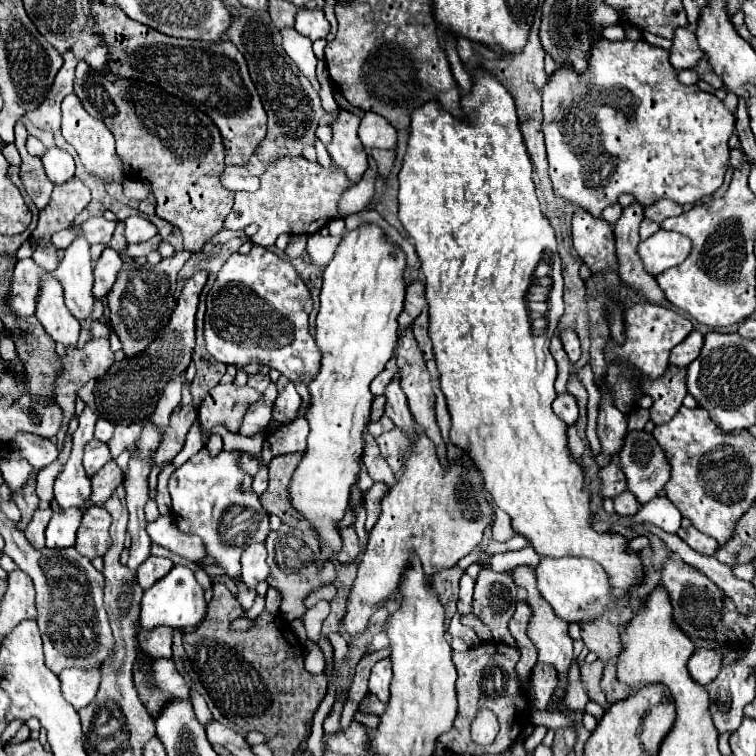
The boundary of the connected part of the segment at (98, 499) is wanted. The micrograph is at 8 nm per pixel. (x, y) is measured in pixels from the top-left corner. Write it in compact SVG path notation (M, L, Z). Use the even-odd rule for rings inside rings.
M109 461L93 479L93 495L87 501L87 505L103 505L107 497L113 495L113 491L123 483L123 471L115 461Z

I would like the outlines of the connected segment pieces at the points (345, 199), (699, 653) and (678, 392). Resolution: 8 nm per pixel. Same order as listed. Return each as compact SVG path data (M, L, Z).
M367 153L368 168L362 179L349 190L344 192L339 200L338 219L345 219L349 215L358 213L366 208L370 203L375 191L375 178L377 175L377 165L373 157Z
M697 647L695 653L689 659L689 673L691 677L707 687L707 683L711 683L711 679L715 679L715 675L719 675L721 671L721 659L723 655L715 649L707 649L707 647Z
M669 365L663 377L659 379L641 379L641 389L643 393L653 397L651 405L651 421L655 425L667 423L681 407L683 397L687 395L685 387L685 367Z

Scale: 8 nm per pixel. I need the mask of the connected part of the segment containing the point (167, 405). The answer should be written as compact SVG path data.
M183 373L181 375L175 375L165 387L163 387L163 393L159 397L159 403L157 403L157 409L155 409L155 417L153 417L153 423L161 427L161 431L167 429L169 425L169 417L173 413L173 409L177 407L177 403L181 401L181 387L183 387Z

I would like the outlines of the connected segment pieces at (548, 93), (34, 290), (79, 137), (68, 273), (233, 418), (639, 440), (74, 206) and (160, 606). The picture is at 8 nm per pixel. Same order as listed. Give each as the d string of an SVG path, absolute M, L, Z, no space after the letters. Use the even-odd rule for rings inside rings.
M601 37L597 43L591 45L589 59L587 59L587 69L583 73L577 73L571 65L557 67L555 73L547 79L547 83L543 87L543 113L545 113L543 133L545 133L545 145L547 145L547 157L549 157L549 177L553 181L553 189L555 189L557 195L565 197L573 205L587 209L593 217L599 217L601 211L607 205L617 203L617 197L621 193L631 193L645 207L653 205L659 199L671 199L671 201L675 201L679 205L693 205L695 201L699 201L699 199L703 199L707 195L713 195L723 185L725 173L729 169L729 151L731 149L729 149L727 141L729 141L729 137L733 135L733 129L735 129L735 115L715 95L701 91L697 85L679 83L677 71L673 69L671 61L669 61L669 51L665 51L661 47L655 47L655 45L651 45L651 43L643 41L643 39L639 39L639 41L629 41L629 39L609 41L609 39ZM579 107L597 107L595 115L593 115L593 125L597 125L599 131L601 131L601 143L599 145L579 147Z
M21 259L17 261L15 273L13 273L13 285L9 295L9 307L15 311L15 315L33 315L37 307L37 295L41 289L41 275L47 271L39 267L33 259Z
M75 93L67 95L61 103L63 109L63 137L67 143L73 145L73 149L77 151L81 163L85 165L87 171L95 173L101 181L113 181L113 183L123 183L123 165L121 159L115 153L115 139L111 135L111 131L105 127L105 123L101 119L91 117L85 107L81 105L79 97Z
M77 237L67 249L65 249L65 257L59 263L59 267L55 271L51 271L51 275L63 285L65 291L65 305L71 311L71 315L75 319L89 319L91 311L93 311L93 303L95 297L91 293L93 289L93 265L91 265L91 253L89 253L89 243L83 237Z
M219 383L207 393L205 401L199 407L199 421L203 431L211 429L213 425L223 425L231 433L237 433L245 411L251 403L255 403L255 399L259 399L259 395L261 393L247 385L237 387L235 383Z
M645 429L643 431L629 431L625 435L623 447L617 453L617 461L619 461L619 467L623 469L623 473L627 477L627 489L639 499L641 505L645 505L653 497L657 497L659 491L665 487L669 475L671 475L671 465L669 465L669 459L665 455L663 447L655 441L653 433L647 433Z
M76 176L65 185L57 185L53 189L51 203L39 213L39 223L33 239L39 243L47 243L53 233L67 229L91 199L89 189Z
M175 565L163 579L159 579L153 587L149 587L143 593L143 601L141 601L141 627L143 629L155 629L161 625L169 625L173 629L183 629L189 625L195 625L203 619L205 615L205 597L203 597L203 589L201 585L195 581L193 571L183 567L183 565Z

